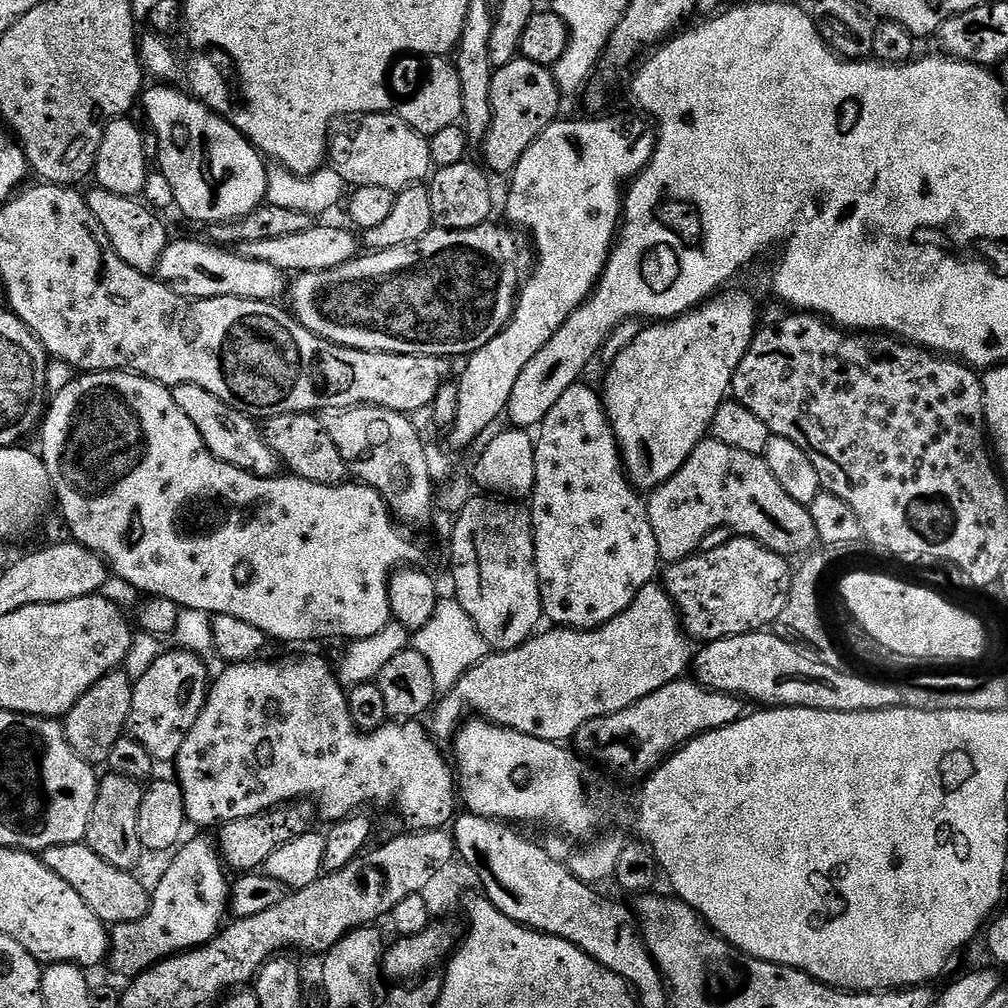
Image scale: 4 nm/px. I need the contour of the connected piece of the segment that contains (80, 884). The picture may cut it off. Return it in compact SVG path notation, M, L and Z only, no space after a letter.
M87 843L67 844L66 846L50 846L42 854L43 862L62 878L62 882L70 882L78 894L82 894L82 902L98 914L104 924L115 926L141 920L148 912L150 892L136 874L126 870L118 870L118 866L110 866L106 858L98 858Z

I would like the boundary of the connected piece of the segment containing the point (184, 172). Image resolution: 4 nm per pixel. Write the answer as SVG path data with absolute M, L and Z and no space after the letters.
M156 86L160 88L149 87L142 96L142 108L144 104L144 112L148 115L148 124L152 127L152 132L156 135L156 152L160 155L160 172L164 175L164 180L168 183L168 188L172 191L172 196L176 199L176 204L189 216L192 220L197 220L203 226L211 226L213 224L225 224L231 220L237 220L243 216L248 216L255 208L260 207L265 203L268 194L268 169L269 165L266 163L265 157L255 146L248 141L248 139L236 129L229 120L223 120L220 115L211 110L197 100L195 96L189 94L187 91L179 92L176 86Z

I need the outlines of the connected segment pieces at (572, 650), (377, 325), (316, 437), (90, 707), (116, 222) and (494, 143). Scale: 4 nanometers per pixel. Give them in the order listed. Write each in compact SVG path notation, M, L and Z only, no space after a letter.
M660 582L642 586L631 606L600 628L577 631L556 626L551 630L553 632L541 631L533 635L525 644L509 652L489 654L461 678L454 690L443 693L430 716L433 737L440 742L451 741L458 725L465 719L464 708L469 708L472 714L490 724L512 728L539 740L568 742L588 720L626 710L634 702L646 698L646 694L654 694L654 690L662 690L662 686L681 679L687 668L689 671L694 656L693 645L682 627L676 604Z
M489 222L471 228L470 230L446 230L445 228L433 227L431 232L427 232L418 242L410 242L406 246L394 246L393 248L381 248L379 250L369 251L365 254L356 256L355 259L346 262L337 269L328 269L325 272L302 272L291 281L290 296L292 292L292 304L290 311L296 317L296 321L306 330L310 330L314 335L321 336L326 342L337 344L343 348L353 348L354 350L366 350L367 352L389 352L390 354L410 354L411 356L443 356L453 358L452 356L461 356L467 358L473 352L478 351L486 342L490 342L502 331L512 318L512 312L516 308L516 298L520 295L522 281L526 276L524 264L520 260L504 260L504 248L513 244L520 248L524 240L519 231L505 226L503 223Z
M311 412L278 414L263 421L262 431L266 446L275 456L280 457L283 467L293 476L301 476L319 484L342 484L349 479L350 473L342 454L330 434L322 426L319 415Z
M124 670L108 672L98 683L90 686L90 690L86 690L86 694L82 694L68 715L63 717L64 733L70 746L87 764L107 765L110 750L114 750L114 742L125 735L132 709L133 683L133 677L128 677Z
M99 186L93 187L92 193L87 193L86 199L94 218L106 230L106 238L110 246L134 270L145 274L155 273L160 264L162 254L166 251L170 243L168 228L134 196L123 196L122 194L110 194L110 190Z
M517 58L495 69L490 82L492 121L482 141L483 163L487 171L511 174L534 138L538 138L538 134L542 134L542 130L546 130L546 126L561 115L560 103L560 88L556 85L552 68L543 68L538 66L538 62Z

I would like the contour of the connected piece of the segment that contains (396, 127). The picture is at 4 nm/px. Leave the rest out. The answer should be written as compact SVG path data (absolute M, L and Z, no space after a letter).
M395 111L354 114L337 119L326 141L326 160L345 185L382 186L398 193L429 179L434 165L429 137L420 136Z

